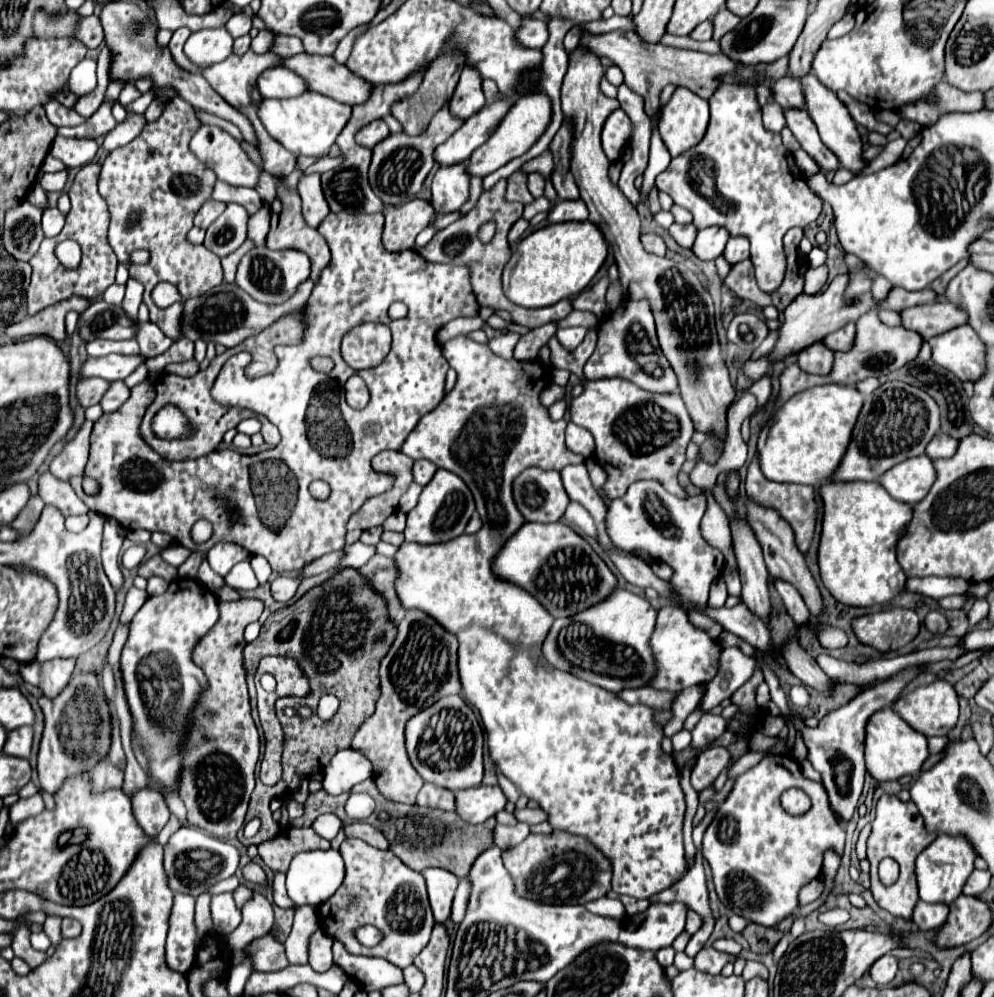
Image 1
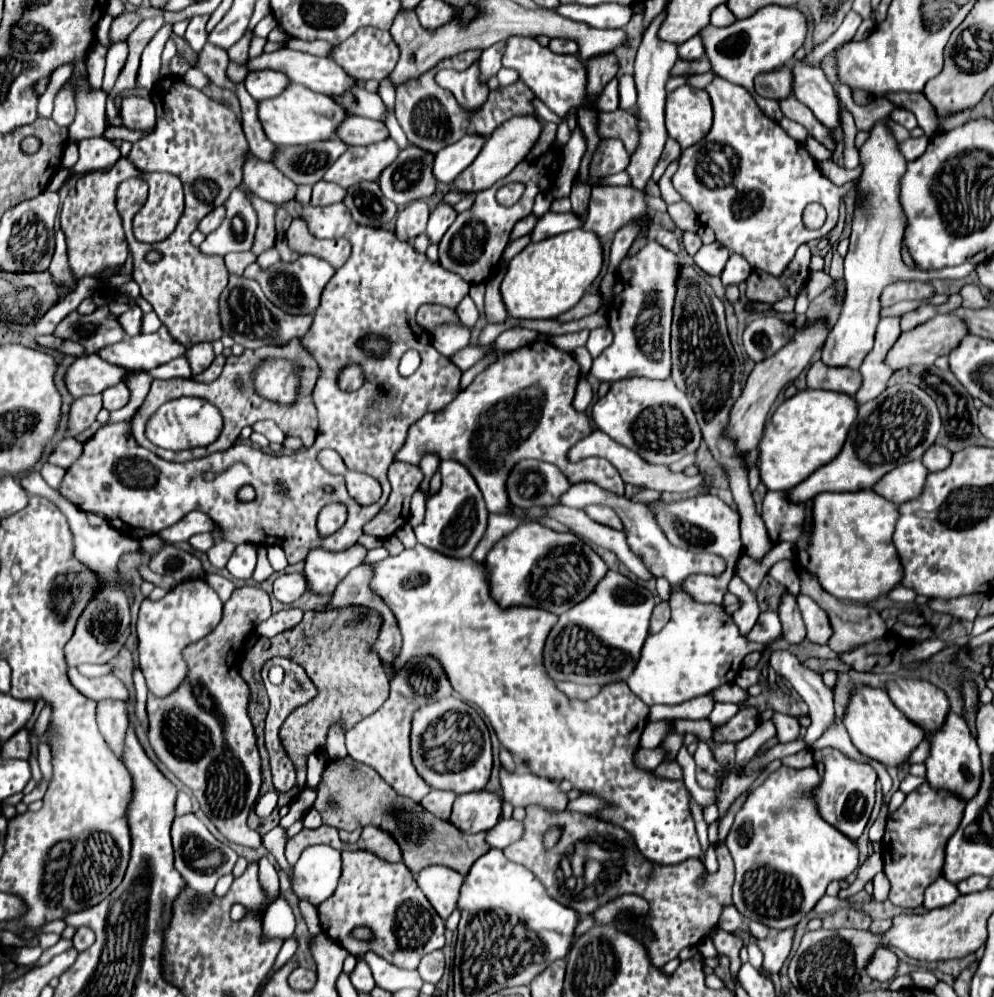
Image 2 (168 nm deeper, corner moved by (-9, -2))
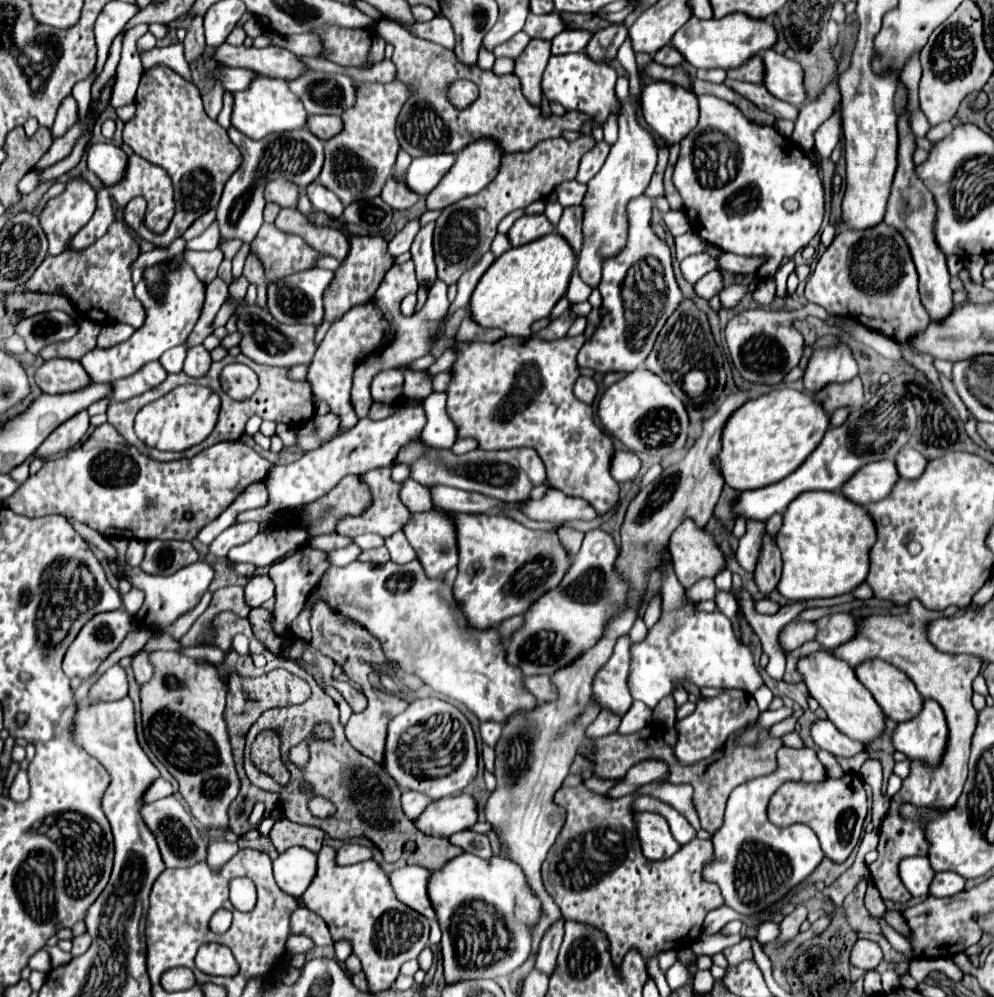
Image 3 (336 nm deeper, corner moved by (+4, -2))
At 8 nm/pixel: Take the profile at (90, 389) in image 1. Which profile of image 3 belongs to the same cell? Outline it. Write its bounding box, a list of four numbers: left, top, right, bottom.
[38,410,90,456]

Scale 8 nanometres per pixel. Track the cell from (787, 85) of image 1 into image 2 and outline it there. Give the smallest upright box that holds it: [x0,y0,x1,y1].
[755,64,791,100]

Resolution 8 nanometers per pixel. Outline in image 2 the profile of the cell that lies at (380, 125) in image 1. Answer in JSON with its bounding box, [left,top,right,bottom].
[337,116,389,146]

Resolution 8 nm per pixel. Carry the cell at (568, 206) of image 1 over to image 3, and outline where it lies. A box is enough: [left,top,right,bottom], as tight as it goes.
[508,214,556,246]

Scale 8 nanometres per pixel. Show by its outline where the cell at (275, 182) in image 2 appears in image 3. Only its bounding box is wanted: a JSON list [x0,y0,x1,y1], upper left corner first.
[264,178,298,208]

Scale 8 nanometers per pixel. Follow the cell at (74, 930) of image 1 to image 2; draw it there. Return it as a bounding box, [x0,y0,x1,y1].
[73,928,95,952]

